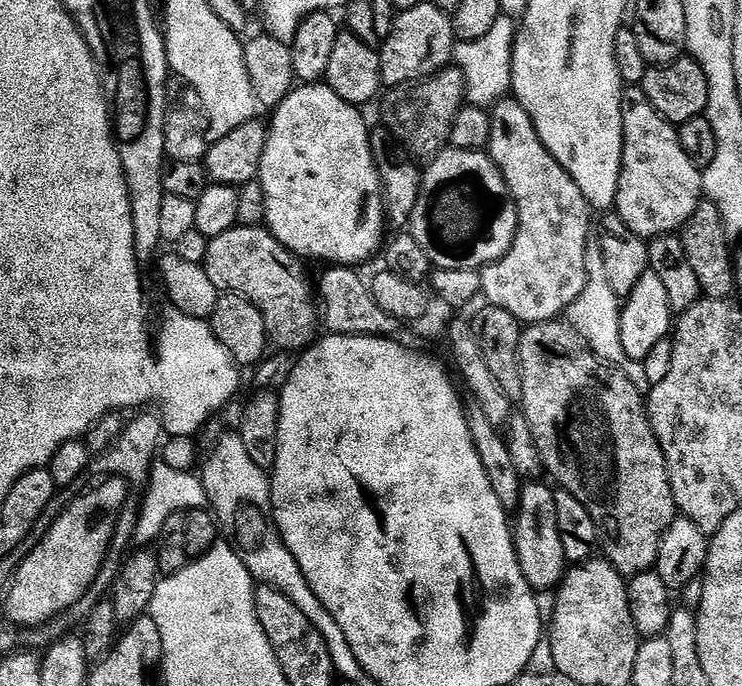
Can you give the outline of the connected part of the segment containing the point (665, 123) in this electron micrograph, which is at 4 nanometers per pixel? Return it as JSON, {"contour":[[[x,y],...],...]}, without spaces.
{"contour":[[[628,86],[623,89],[621,108],[622,126],[624,127],[624,153],[622,154],[621,160],[621,177],[618,178],[617,198],[614,207],[615,215],[620,216],[622,218],[622,222],[626,222],[626,226],[630,226],[630,230],[634,230],[634,234],[638,234],[645,238],[679,233],[687,220],[691,218],[692,214],[694,214],[694,210],[698,209],[701,199],[704,196],[704,177],[701,169],[697,168],[691,160],[690,154],[683,149],[677,125],[671,124],[671,122],[666,118],[662,118],[662,114],[658,114],[658,110],[654,110],[654,106],[650,106],[650,102],[646,98],[646,94],[640,87]]]}

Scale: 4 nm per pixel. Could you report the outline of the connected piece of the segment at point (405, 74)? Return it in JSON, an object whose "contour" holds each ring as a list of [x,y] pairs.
{"contour":[[[421,2],[413,8],[405,8],[392,21],[392,33],[385,38],[380,53],[380,78],[388,86],[407,86],[433,76],[442,68],[449,67],[453,59],[454,24],[449,13],[438,9],[432,2]]]}

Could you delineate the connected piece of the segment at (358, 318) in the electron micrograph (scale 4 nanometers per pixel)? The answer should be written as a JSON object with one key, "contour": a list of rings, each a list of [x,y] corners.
{"contour":[[[332,266],[329,272],[320,276],[320,288],[318,284],[318,316],[328,327],[329,333],[337,336],[382,336],[396,338],[401,334],[401,321],[396,320],[390,314],[378,306],[378,302],[372,297],[369,285],[356,273],[352,266]]]}

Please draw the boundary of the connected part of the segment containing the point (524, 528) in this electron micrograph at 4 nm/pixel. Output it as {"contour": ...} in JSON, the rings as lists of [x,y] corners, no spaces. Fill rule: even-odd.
{"contour":[[[530,480],[521,485],[513,529],[513,544],[523,577],[533,591],[555,589],[568,568],[568,561],[562,546],[561,533],[557,523],[555,491],[546,485]]]}

